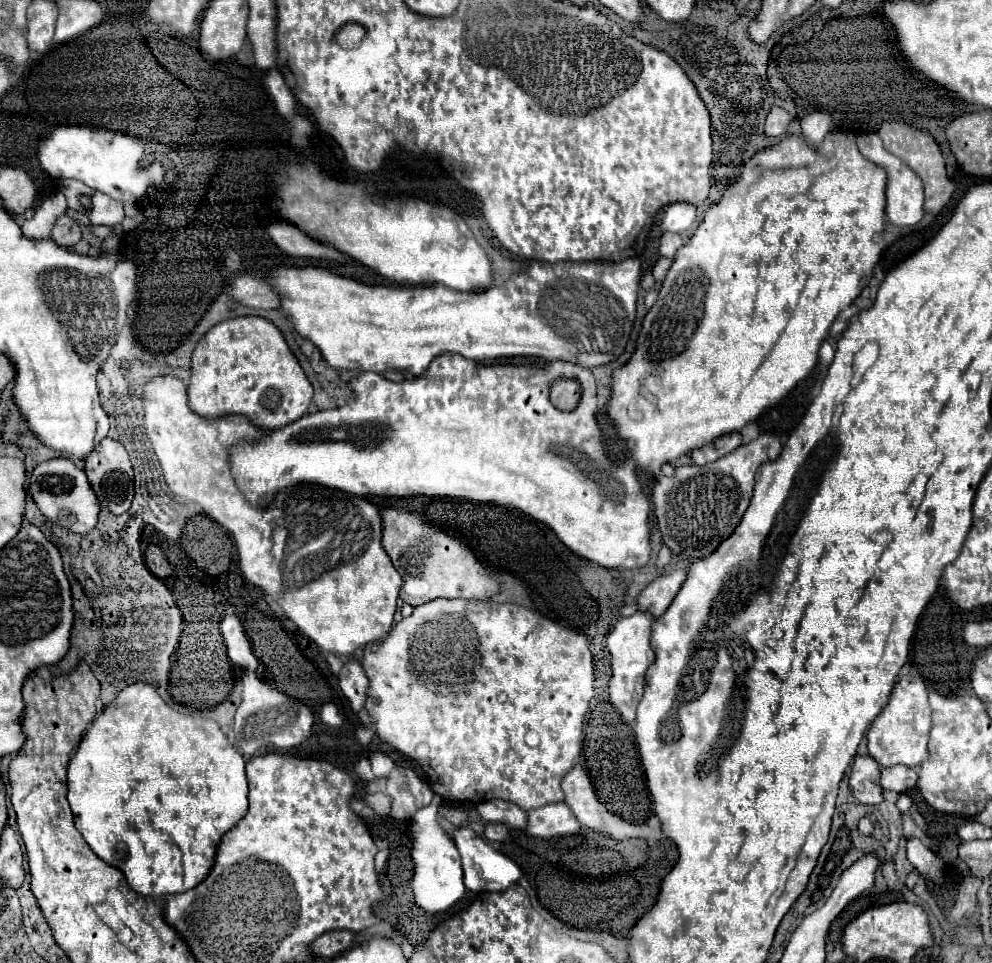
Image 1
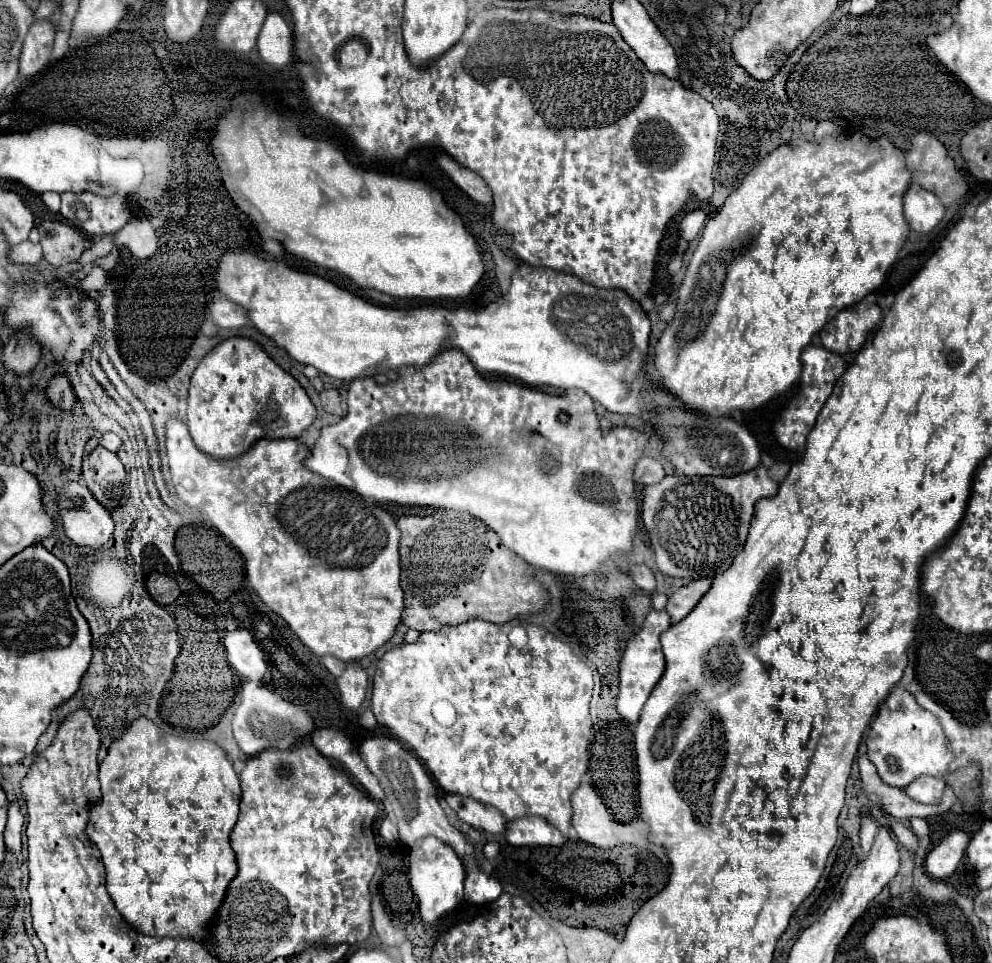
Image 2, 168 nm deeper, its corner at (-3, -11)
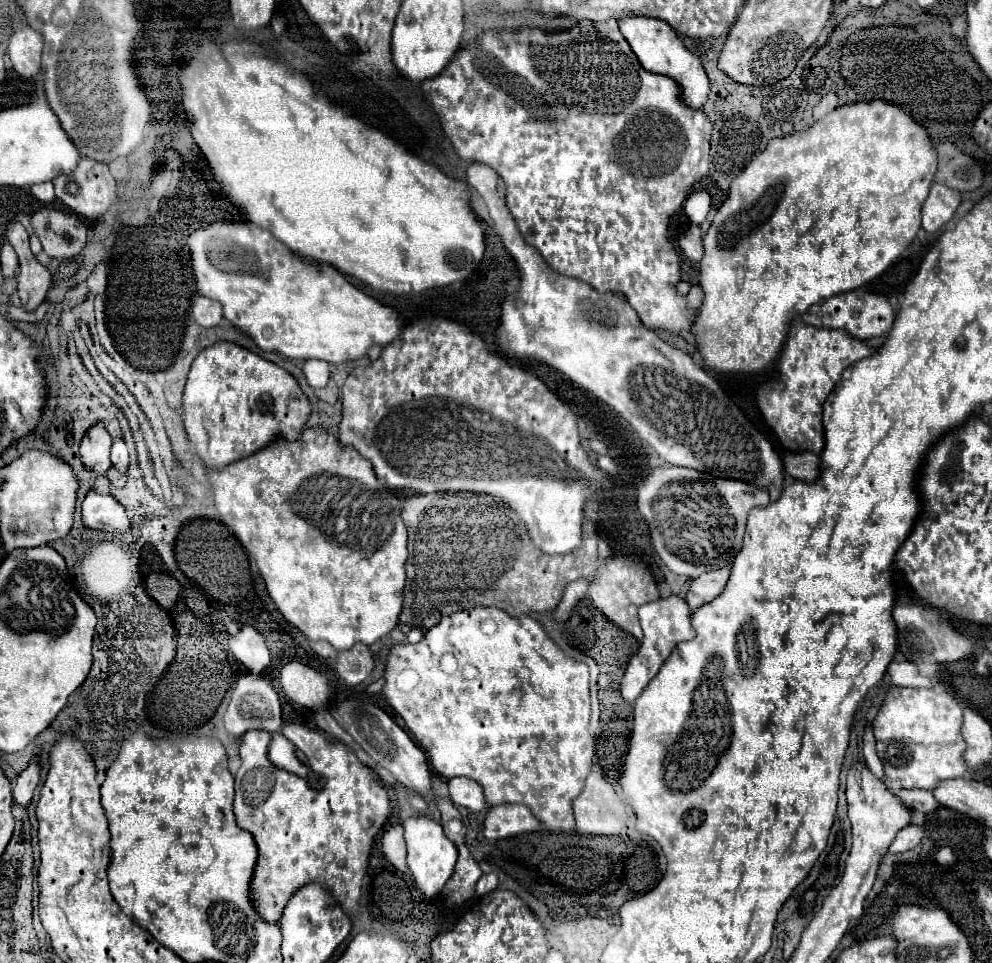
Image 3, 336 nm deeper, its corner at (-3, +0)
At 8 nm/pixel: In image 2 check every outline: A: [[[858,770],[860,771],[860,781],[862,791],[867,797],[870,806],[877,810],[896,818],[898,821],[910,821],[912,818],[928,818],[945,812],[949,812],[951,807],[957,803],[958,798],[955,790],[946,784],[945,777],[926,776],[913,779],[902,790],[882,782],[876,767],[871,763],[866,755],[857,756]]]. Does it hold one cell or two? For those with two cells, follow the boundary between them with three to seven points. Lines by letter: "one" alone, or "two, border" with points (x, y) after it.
A: two, border (946, 784), (939, 800), (931, 804), (918, 802), (901, 790)

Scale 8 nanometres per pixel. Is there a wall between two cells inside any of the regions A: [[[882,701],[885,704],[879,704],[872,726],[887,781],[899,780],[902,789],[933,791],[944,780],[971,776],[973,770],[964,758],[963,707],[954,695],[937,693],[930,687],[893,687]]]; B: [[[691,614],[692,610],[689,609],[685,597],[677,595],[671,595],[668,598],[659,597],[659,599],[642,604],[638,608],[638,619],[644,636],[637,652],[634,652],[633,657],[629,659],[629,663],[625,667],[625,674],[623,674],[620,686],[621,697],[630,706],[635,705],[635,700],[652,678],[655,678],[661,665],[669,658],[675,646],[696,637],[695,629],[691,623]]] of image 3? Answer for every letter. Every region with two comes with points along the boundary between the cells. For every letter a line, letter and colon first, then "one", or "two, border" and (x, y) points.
A: one
B: one

